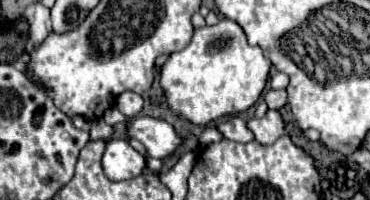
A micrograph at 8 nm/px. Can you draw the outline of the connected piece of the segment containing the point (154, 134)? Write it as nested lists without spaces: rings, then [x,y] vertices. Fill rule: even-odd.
[[[152,116],[132,118],[128,134],[130,138],[140,140],[146,146],[148,156],[152,158],[168,158],[184,144],[184,138],[176,132],[172,124]]]

